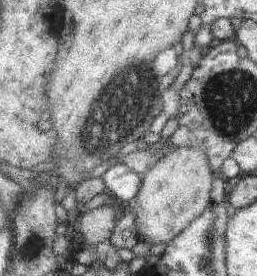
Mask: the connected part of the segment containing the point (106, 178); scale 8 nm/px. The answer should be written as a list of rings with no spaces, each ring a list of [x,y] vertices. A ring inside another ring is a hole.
[[[117,163],[102,176],[106,191],[113,196],[113,202],[127,201],[132,206],[142,186],[144,176],[128,165]]]

